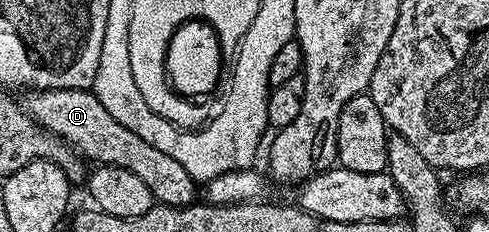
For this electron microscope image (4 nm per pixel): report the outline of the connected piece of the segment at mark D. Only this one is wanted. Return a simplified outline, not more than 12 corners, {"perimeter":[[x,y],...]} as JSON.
{"perimeter":[[87,89],[25,92],[36,122],[94,165],[136,173],[163,207],[196,180]]}

